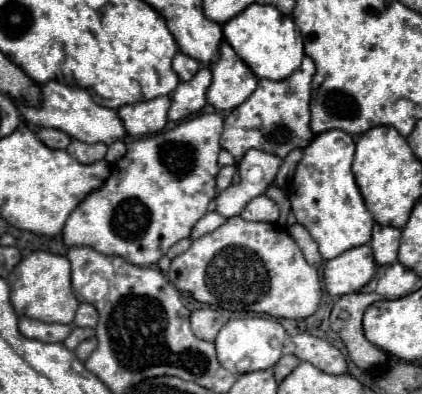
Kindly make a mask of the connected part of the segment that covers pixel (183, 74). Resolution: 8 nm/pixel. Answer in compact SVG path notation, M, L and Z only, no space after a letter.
M177 53L173 59L173 69L181 81L189 81L201 69L201 63L197 59L185 55L185 53Z

